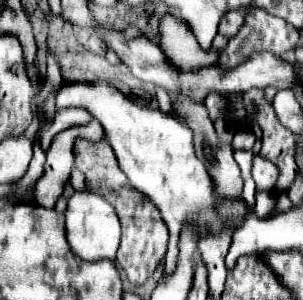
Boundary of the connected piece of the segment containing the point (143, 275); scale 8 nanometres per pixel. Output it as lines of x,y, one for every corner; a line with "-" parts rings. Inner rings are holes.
78,138
76,146
74,146
74,158
76,158
76,168
86,174
88,190
104,196
114,206
114,210
120,218
122,242
120,242
118,258
116,258
118,268
122,268
126,272
126,278
132,284
144,284
158,268
160,260
166,254
166,246
168,246
168,228
164,226
160,212
156,210
156,206
152,206
152,202
148,198
144,198
144,194
140,194
138,190
128,186
122,170
118,168
116,156
112,154
112,148
108,144

